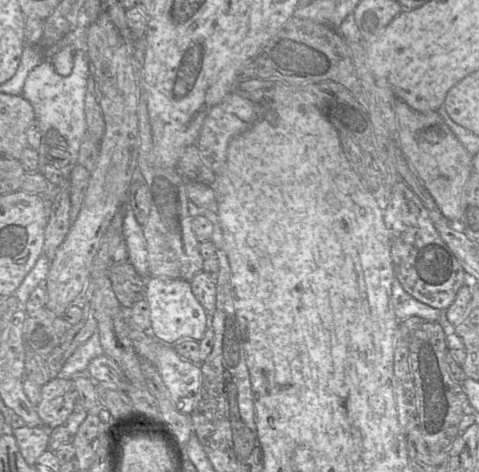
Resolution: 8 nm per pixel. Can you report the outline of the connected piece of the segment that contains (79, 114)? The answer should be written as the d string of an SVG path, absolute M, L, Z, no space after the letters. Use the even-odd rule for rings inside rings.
M85 44L85 48L81 47L75 51L73 69L68 76L62 76L58 74L50 60L50 57L47 59L44 58L28 74L22 91L22 96L31 103L34 109L35 119L39 123L42 137L45 137L47 131L50 128L55 128L67 141L68 144L67 150L71 156L70 163L66 169L61 169L61 170L63 170L67 174L68 179L70 171L77 163L80 146L82 142L86 139L86 136L88 136L86 116L85 116L85 96L86 96L89 77L90 77L90 61L88 58L87 48Z

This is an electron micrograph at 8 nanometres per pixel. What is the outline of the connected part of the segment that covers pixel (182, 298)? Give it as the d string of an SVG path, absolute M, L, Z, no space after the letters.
M149 276L145 279L145 300L150 308L151 334L161 343L174 345L182 339L200 341L209 327L209 315L193 294L189 281Z

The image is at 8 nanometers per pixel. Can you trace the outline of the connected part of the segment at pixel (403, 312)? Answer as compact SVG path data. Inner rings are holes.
M395 278L392 284L392 305L399 321L418 316L426 322L438 322L444 311L424 304L408 294Z

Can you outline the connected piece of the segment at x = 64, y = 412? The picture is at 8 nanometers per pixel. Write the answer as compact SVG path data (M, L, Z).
M57 377L41 387L41 399L36 411L48 429L64 425L77 402L74 380Z

